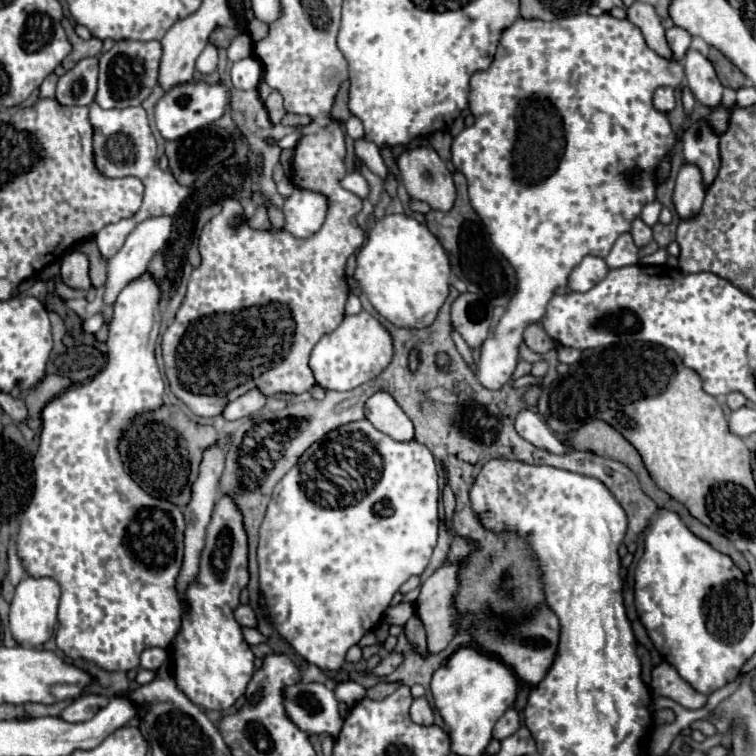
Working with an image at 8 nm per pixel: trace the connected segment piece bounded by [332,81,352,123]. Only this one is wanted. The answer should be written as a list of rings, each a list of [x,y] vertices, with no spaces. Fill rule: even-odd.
[[[344,81],[344,83],[340,85],[340,91],[338,91],[338,95],[336,95],[336,103],[334,103],[334,109],[332,109],[334,119],[338,119],[340,123],[348,121],[350,115],[352,115],[350,109],[348,109],[348,87],[350,87],[348,81]]]

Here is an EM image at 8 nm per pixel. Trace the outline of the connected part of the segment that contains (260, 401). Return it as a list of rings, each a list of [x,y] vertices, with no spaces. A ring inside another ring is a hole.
[[[254,389],[254,391],[248,391],[246,395],[240,395],[232,403],[228,403],[228,407],[224,409],[222,415],[226,419],[234,421],[234,419],[242,419],[242,417],[250,417],[250,415],[258,413],[264,405],[266,405],[266,395],[262,395],[262,391],[258,391],[258,389]]]

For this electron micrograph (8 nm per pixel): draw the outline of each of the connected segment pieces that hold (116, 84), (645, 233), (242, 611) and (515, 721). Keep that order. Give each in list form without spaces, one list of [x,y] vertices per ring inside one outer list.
[[[118,41],[110,51],[98,57],[98,91],[94,101],[102,109],[124,109],[140,105],[154,89],[162,57],[160,41]]]
[[[636,219],[634,223],[632,223],[632,237],[634,237],[634,243],[638,245],[638,247],[644,247],[644,245],[648,245],[650,241],[652,241],[652,229],[642,221],[642,219]]]
[[[240,605],[234,609],[234,619],[242,625],[242,627],[256,627],[256,615],[248,605]]]
[[[512,707],[502,715],[502,719],[498,719],[498,723],[494,727],[494,739],[498,739],[498,741],[506,739],[514,731],[518,731],[518,727],[520,727],[520,717],[518,717],[518,711]]]

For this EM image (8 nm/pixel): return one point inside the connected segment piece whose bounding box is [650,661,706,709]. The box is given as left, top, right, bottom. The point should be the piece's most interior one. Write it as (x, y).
(665, 682)

